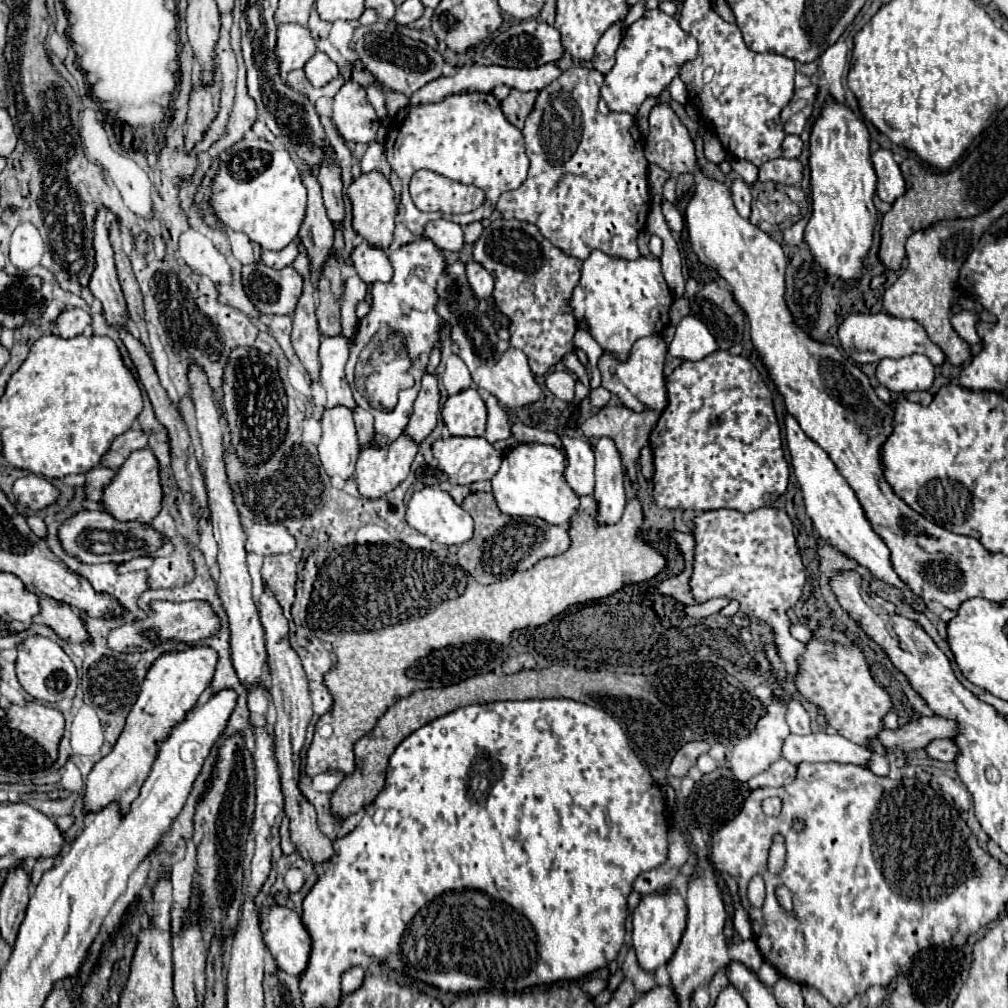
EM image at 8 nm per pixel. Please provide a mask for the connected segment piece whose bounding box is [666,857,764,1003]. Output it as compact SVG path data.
M698 857L696 859L698 867L702 869L702 875L694 875L688 883L688 895L686 895L686 905L688 905L688 927L682 935L680 947L676 949L674 957L668 961L668 973L670 973L670 985L678 997L680 1003L690 1001L692 993L702 987L708 985L714 977L714 973L722 967L726 967L726 963L730 963L730 959L738 959L750 969L758 971L764 957L760 953L754 939L742 940L738 944L728 944L724 939L724 903L720 899L720 893L716 889L714 877L712 877L712 869L708 865L706 859Z

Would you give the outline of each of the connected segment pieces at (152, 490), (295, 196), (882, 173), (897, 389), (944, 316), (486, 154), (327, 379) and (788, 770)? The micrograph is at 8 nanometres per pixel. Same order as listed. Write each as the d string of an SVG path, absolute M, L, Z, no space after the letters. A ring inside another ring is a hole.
M150 447L134 451L126 463L116 471L116 477L112 483L106 487L102 503L112 513L116 519L122 521L140 521L140 523L150 523L162 509L162 481L160 481L160 469L158 469L158 459L154 457Z
M240 139L222 157L224 159L218 165L218 171L212 177L210 195L210 211L216 215L216 219L232 231L246 233L252 239L252 243L258 243L262 249L278 251L292 243L302 225L302 215L306 213L306 187L302 187L300 171L296 163L290 159L288 151L276 149L272 143L264 139Z
M878 149L870 159L878 177L876 195L886 203L894 203L900 195L904 195L906 187L904 187L904 177L900 173L900 167L892 157L892 151Z
M908 355L902 359L882 359L876 369L880 385L892 393L928 391L934 381L934 365L926 355Z
M998 205L984 215L978 215L974 219L954 219L954 221L940 221L932 225L932 229L916 231L906 241L906 257L908 267L898 277L898 281L886 289L882 297L882 305L888 315L900 317L900 319L914 319L920 323L930 341L934 341L946 355L946 361L950 365L962 365L970 357L970 347L966 341L958 337L958 333L950 325L950 309L952 309L952 277L958 277L958 271L970 251L978 245L978 239L984 231L990 229L992 221L998 217Z
M464 93L464 95L450 95L440 103L430 103L430 105L408 105L404 109L400 109L400 113L390 121L388 125L388 135L384 141L384 153L386 159L392 167L394 173L398 173L398 177L402 179L402 207L404 207L404 217L406 217L406 225L414 235L422 235L424 227L428 221L432 219L448 219L460 225L468 225L474 221L482 221L488 219L492 215L492 211L496 209L498 197L504 191L516 189L524 183L526 173L528 173L528 157L526 157L526 149L524 149L524 137L522 131L516 129L502 113L500 109L500 101L492 95L492 93ZM418 169L428 169L440 175L446 175L450 179L456 179L464 185L474 185L478 189L482 189L486 193L484 203L474 209L472 213L462 213L462 215L444 215L444 213L422 213L410 199L408 193L408 183L412 179L412 175Z
M344 335L320 337L320 381L328 393L328 407L342 403L350 409L356 407L348 381L344 379L344 365L348 361L350 341Z
M778 759L776 763L772 763L772 767L768 771L764 771L762 775L756 775L754 779L750 779L748 787L750 789L758 789L758 787L782 787L788 785L796 779L796 765L786 763L786 759Z

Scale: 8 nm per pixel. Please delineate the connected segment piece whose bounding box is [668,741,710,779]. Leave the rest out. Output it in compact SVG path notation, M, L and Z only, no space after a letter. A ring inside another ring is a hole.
M706 741L686 743L686 745L674 755L674 759L672 759L670 767L668 767L668 775L682 779L682 777L688 773L688 769L690 769L692 765L696 765L696 759L698 759L700 755L708 753L708 751L710 751L710 745L708 745Z

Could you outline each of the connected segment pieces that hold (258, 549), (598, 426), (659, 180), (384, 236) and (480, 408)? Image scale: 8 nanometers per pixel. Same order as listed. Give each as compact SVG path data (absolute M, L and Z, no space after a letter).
M254 523L252 527L244 525L244 531L248 537L246 551L256 555L278 555L296 549L296 537L284 525Z
M608 405L608 407L600 409L596 417L590 417L588 421L584 421L582 431L584 431L586 437L610 437L610 439L614 439L616 449L618 449L618 453L622 457L622 465L626 467L626 475L632 481L632 487L640 489L640 485L636 481L636 459L640 455L640 449L644 445L648 445L650 431L654 429L658 417L660 417L660 413L652 411L652 409L646 409L642 413L634 413L634 411L630 411L630 409L622 407L622 405Z
M658 165L648 167L648 183L650 183L650 193L654 201L662 201L662 185L670 179L670 173L660 169Z
M368 173L354 179L354 183L348 187L348 197L352 201L352 227L358 235L362 235L370 245L378 249L388 249L392 243L392 231L394 231L394 219L398 215L398 205L394 191L388 183L388 179L382 173Z
M476 387L450 395L442 407L442 419L450 435L482 437L486 431L486 405Z

